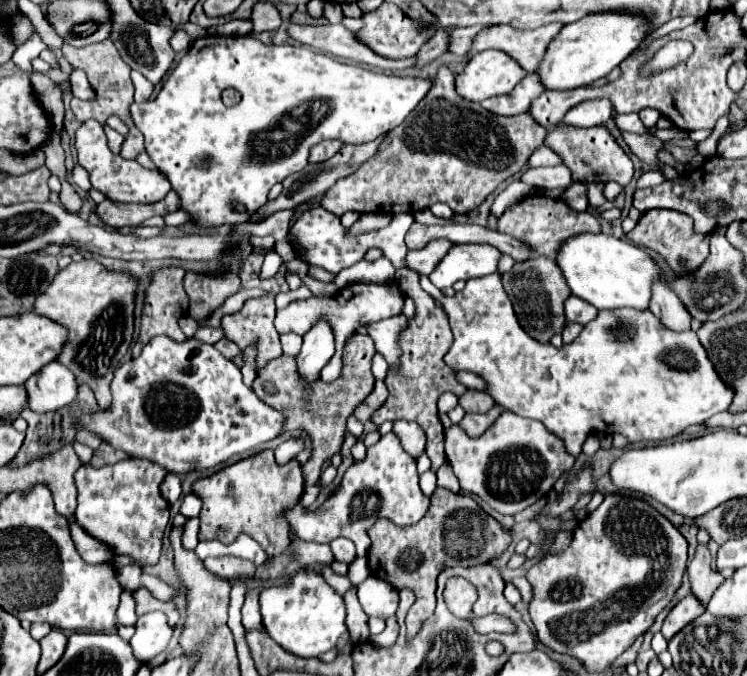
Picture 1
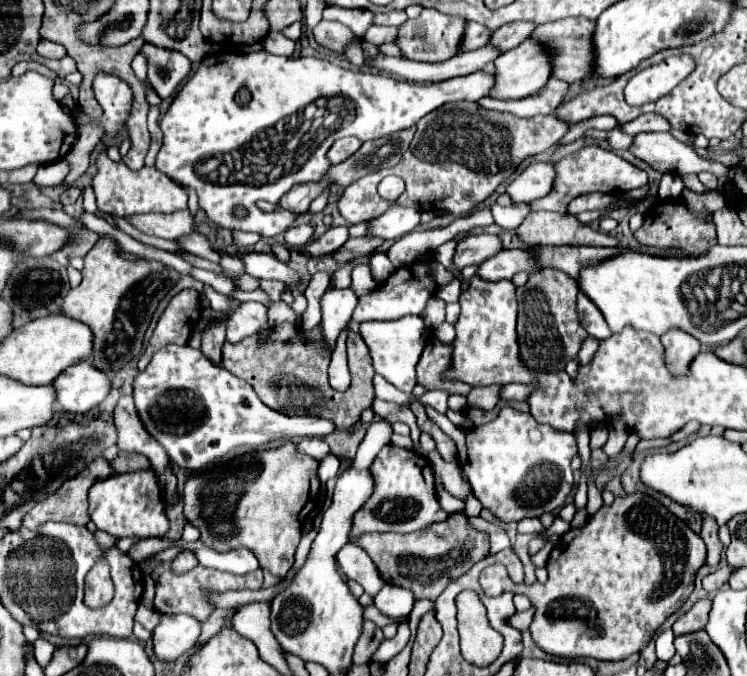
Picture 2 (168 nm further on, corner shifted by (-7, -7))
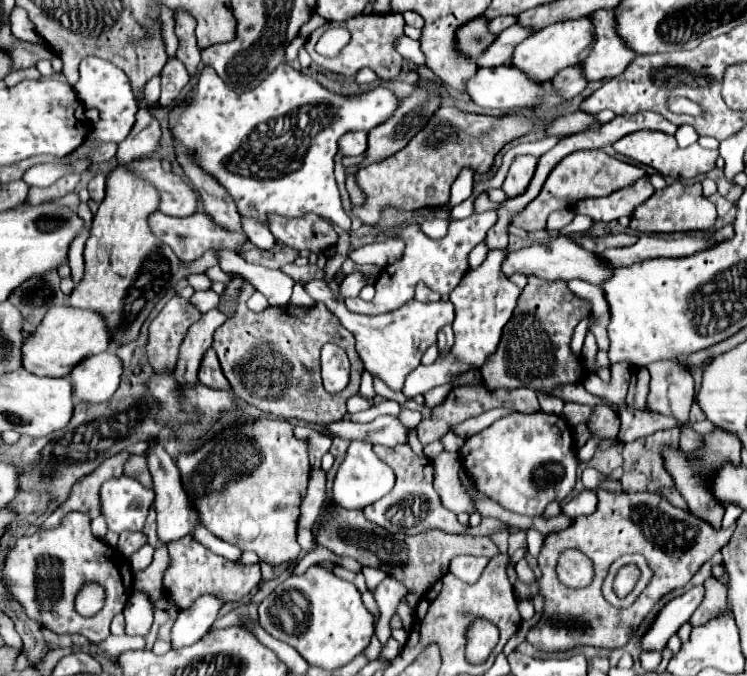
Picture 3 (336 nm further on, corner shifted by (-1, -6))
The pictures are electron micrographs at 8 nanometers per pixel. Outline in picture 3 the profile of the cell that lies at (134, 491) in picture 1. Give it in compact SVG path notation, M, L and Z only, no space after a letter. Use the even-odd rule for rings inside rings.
M121 475L105 481L101 487L101 515L113 533L141 531L151 505L153 491L133 477Z

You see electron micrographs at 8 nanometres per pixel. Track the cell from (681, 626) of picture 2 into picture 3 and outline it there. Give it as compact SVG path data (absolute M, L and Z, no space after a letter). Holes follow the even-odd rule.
M705 581L705 599L691 615L689 623L693 627L703 625L725 605L727 605L727 587L721 581Z

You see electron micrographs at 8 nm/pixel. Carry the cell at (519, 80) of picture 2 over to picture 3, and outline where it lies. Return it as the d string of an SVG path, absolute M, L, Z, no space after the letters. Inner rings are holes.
M587 17L573 19L573 21L561 21L545 29L539 29L537 33L529 35L529 39L521 41L515 47L511 63L513 67L521 67L521 71L525 71L529 79L537 79L537 83L547 83L549 79L557 75L557 71L579 63L579 59L585 55L591 43L593 43L593 25Z

